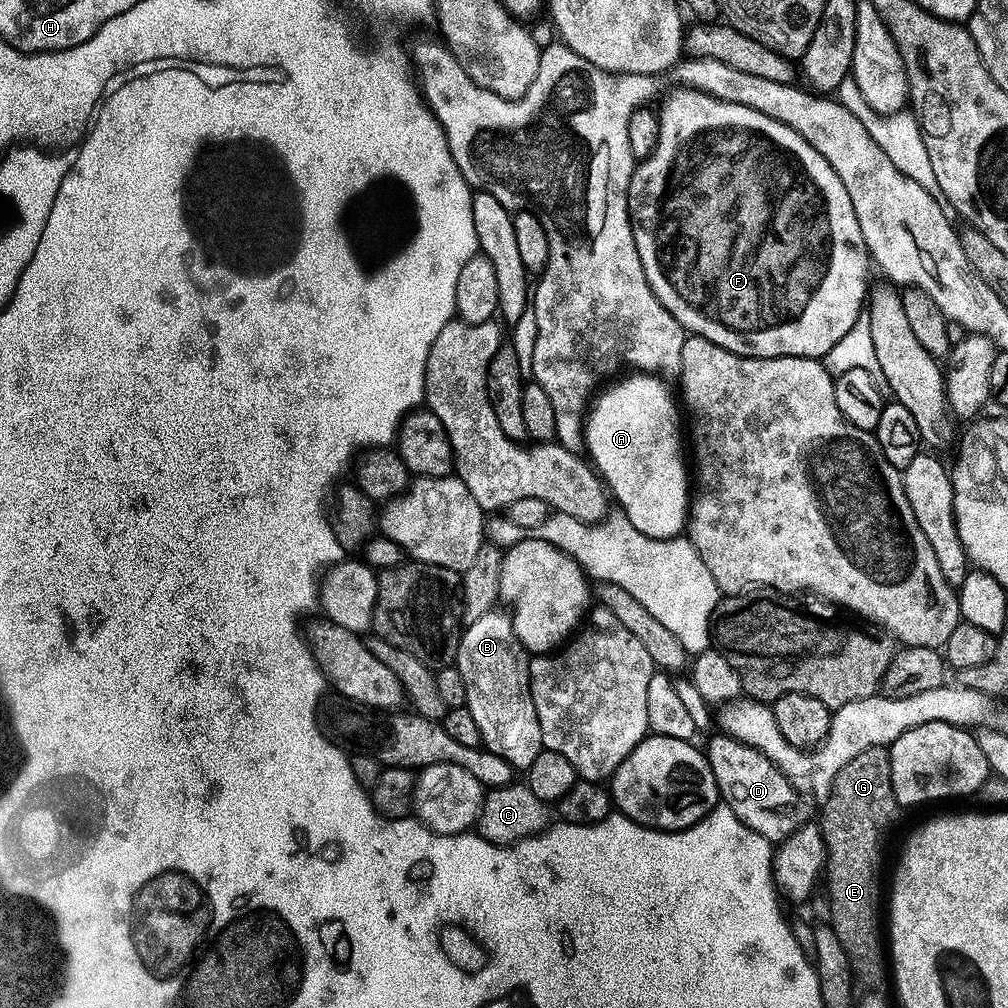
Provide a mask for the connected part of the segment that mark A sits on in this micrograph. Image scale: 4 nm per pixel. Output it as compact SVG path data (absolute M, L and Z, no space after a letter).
M646 372L621 375L595 393L583 421L583 447L611 499L620 503L619 511L634 530L655 540L679 537L685 531L690 507L690 468L684 465L685 449L684 452L680 449L681 409L674 392L672 397L671 390L664 384L667 383L661 377Z

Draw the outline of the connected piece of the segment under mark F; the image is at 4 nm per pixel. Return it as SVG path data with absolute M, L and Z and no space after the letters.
M761 112L757 116L658 116L658 126L660 126L660 133L656 136L656 145L653 146L652 153L641 164L639 161L633 167L630 186L628 187L628 216L632 220L634 246L638 250L638 258L642 258L642 268L646 270L646 278L650 282L656 297L672 311L677 322L683 326L685 333L702 336L739 356L761 356L762 358L810 356L823 358L847 334L850 326L854 326L856 319L862 315L862 309L866 304L866 293L870 288L870 283L868 284L868 268L870 269L868 248L864 244L862 230L858 226L858 218L854 214L854 206L850 202L850 194L846 194L846 186L842 186L842 182L838 178L838 174L834 174L830 162L826 162L826 158L822 158L822 154L818 154L818 150L814 150L814 146L810 146L810 142L806 142L806 138L802 138L790 126L786 126Z

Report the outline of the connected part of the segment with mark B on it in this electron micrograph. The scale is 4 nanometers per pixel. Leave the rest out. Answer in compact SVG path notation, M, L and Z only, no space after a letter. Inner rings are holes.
M490 611L461 631L454 667L458 674L462 674L462 682L466 682L466 707L470 710L474 722L478 722L483 747L506 758L506 762L510 762L516 770L527 770L534 758L538 758L538 754L545 749L542 742L542 726L538 726L538 714L534 710L534 702L528 689L528 677L524 674L512 676L512 668L527 669L528 661L529 657L512 632L512 617L507 611Z

